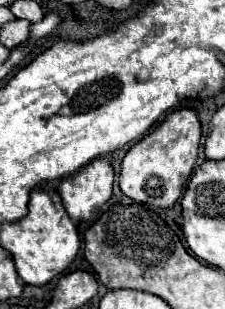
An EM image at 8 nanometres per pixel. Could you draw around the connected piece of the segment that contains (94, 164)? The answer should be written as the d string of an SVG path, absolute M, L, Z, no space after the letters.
M98 157L78 173L62 179L58 193L74 221L94 221L98 209L110 199L114 169L110 161Z

